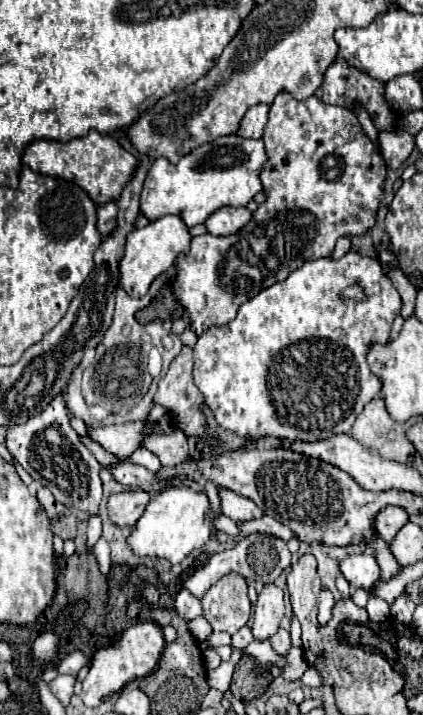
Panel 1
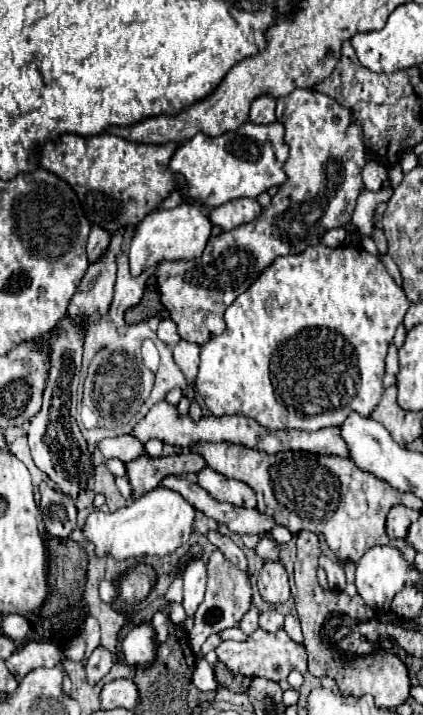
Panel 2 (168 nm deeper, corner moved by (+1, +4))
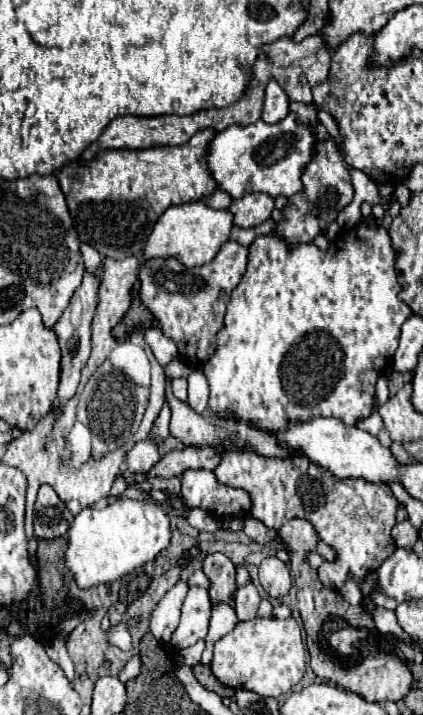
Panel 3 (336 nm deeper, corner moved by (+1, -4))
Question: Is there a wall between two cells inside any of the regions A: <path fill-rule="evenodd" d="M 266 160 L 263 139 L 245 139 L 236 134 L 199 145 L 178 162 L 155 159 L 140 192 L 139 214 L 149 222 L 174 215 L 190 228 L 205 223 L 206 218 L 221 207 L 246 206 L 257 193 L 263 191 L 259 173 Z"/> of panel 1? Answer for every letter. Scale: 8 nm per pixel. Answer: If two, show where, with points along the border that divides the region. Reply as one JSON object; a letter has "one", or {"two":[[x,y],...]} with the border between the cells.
{"A":"one"}

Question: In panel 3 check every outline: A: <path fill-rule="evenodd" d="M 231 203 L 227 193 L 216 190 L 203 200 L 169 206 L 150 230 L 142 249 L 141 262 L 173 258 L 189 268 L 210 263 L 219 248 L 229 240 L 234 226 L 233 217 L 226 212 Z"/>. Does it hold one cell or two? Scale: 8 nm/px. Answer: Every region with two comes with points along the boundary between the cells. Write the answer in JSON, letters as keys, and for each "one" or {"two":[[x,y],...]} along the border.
{"A":{"two":[[201,201],[212,208],[225,210]]}}

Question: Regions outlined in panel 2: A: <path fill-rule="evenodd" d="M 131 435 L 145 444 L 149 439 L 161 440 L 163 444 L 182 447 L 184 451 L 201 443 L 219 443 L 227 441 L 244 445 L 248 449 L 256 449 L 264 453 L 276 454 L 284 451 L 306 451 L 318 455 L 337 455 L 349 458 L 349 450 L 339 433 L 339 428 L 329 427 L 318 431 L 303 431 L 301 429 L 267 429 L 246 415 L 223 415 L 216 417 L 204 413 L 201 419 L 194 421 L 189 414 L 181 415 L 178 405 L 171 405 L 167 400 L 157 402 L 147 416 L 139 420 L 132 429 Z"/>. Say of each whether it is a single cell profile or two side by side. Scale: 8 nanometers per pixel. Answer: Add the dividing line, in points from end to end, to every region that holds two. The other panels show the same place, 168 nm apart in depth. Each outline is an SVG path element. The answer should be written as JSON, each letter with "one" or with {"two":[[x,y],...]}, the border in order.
{"A":"one"}

